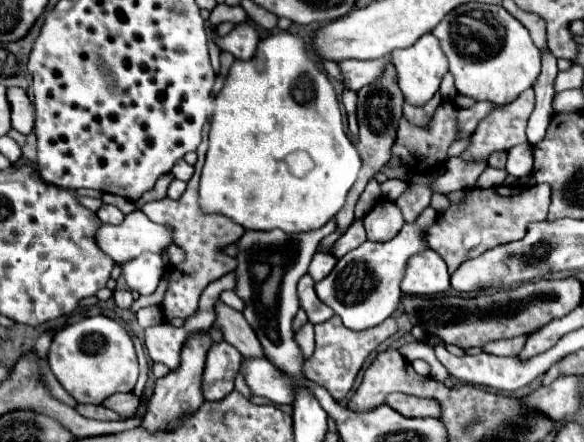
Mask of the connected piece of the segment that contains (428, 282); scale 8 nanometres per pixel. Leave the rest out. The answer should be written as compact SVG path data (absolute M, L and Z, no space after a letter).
M435 251L413 257L401 281L401 291L405 295L439 295L447 293L449 287L447 265Z

